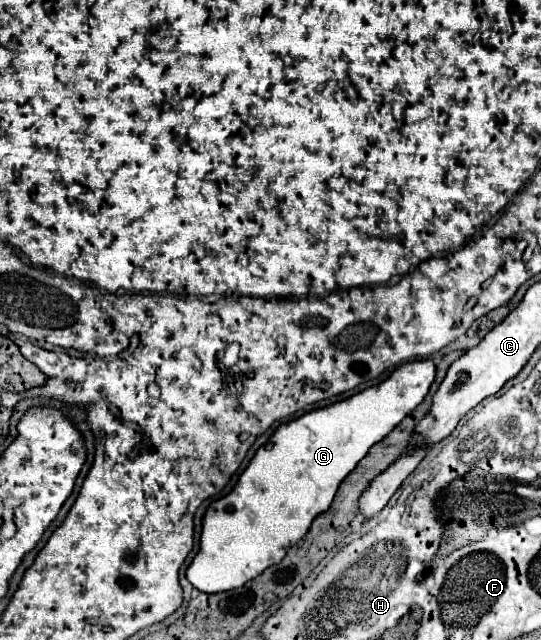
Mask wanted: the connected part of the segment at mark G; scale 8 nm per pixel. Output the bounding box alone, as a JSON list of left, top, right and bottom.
[186,360,436,594]

